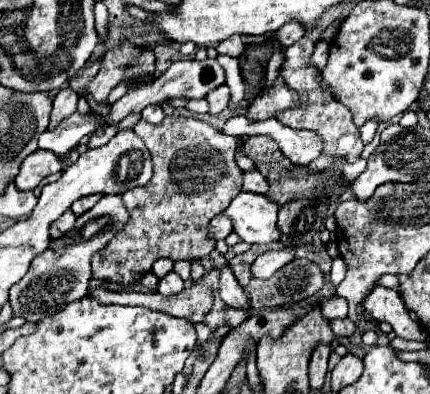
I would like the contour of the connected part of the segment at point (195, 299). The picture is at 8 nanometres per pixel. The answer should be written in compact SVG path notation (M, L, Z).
M202 286L184 288L172 298L164 298L160 292L112 292L106 288L96 288L88 296L96 298L100 304L122 304L122 306L146 306L176 318L184 318L192 324L202 322L204 314L212 308L212 290Z

